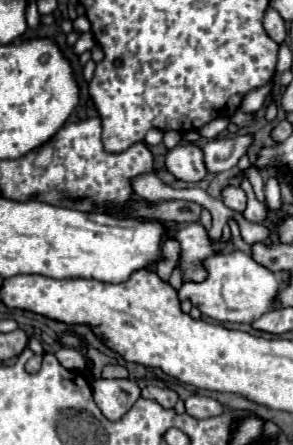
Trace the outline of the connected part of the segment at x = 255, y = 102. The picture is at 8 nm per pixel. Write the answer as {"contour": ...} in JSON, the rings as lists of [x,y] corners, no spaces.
{"contour":[[[269,82],[267,86],[261,86],[261,88],[249,92],[249,94],[243,98],[239,110],[247,112],[247,114],[249,114],[249,112],[257,112],[261,106],[265,106],[265,100],[269,98],[269,92],[271,92],[271,82]]]}

